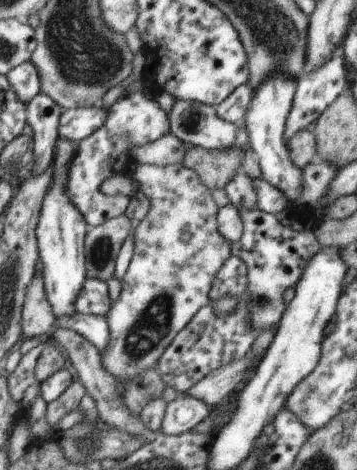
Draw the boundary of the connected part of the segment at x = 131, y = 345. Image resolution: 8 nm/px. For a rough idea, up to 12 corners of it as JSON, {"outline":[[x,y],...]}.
{"outline":[[143,164],[149,198],[105,316],[117,388],[156,366],[231,257],[212,192]]}

